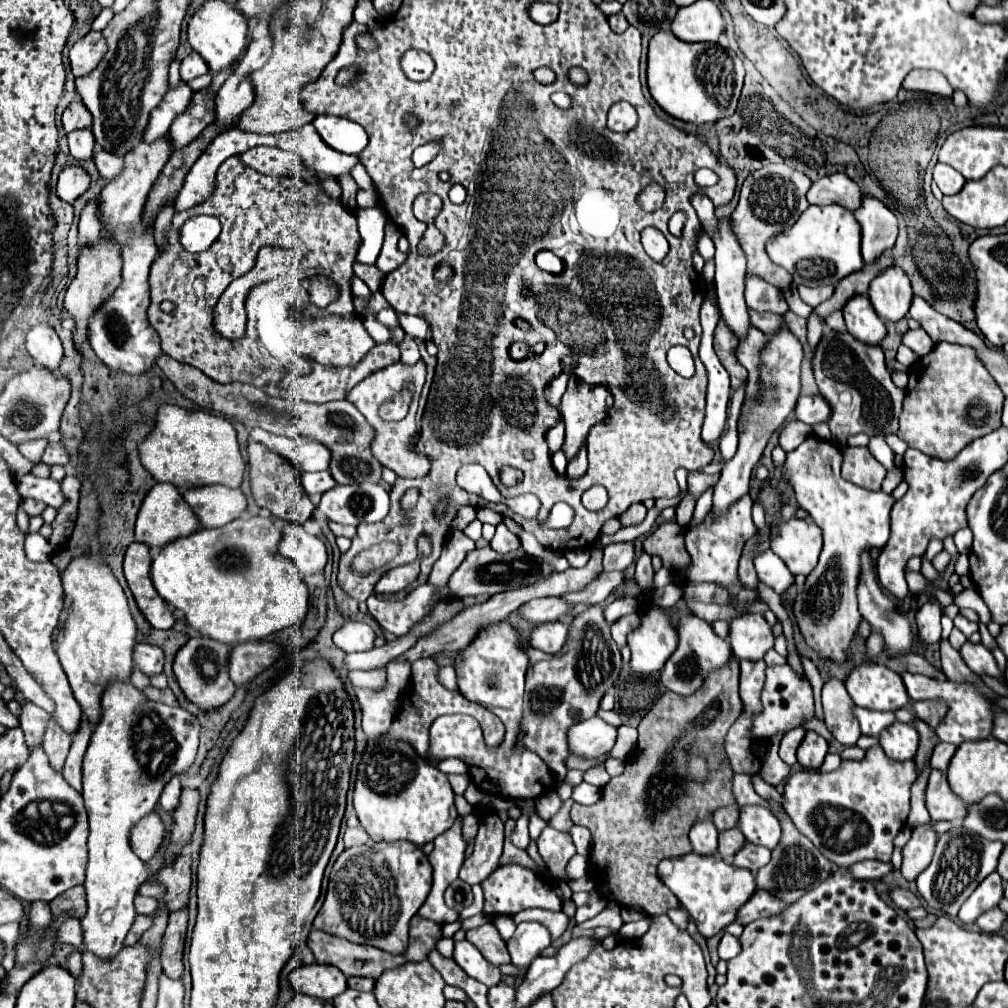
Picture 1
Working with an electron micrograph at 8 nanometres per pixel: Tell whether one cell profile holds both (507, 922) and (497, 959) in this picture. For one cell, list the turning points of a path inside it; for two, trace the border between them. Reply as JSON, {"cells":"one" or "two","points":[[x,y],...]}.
{"cells":"two","points":[[491,921],[493,922],[493,925],[495,927],[498,927],[501,937],[506,942]]}

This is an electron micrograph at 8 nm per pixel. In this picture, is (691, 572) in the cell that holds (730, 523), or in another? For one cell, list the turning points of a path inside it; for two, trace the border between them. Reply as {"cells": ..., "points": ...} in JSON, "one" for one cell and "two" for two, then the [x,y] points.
{"cells":"one","points":[[721,561]]}

